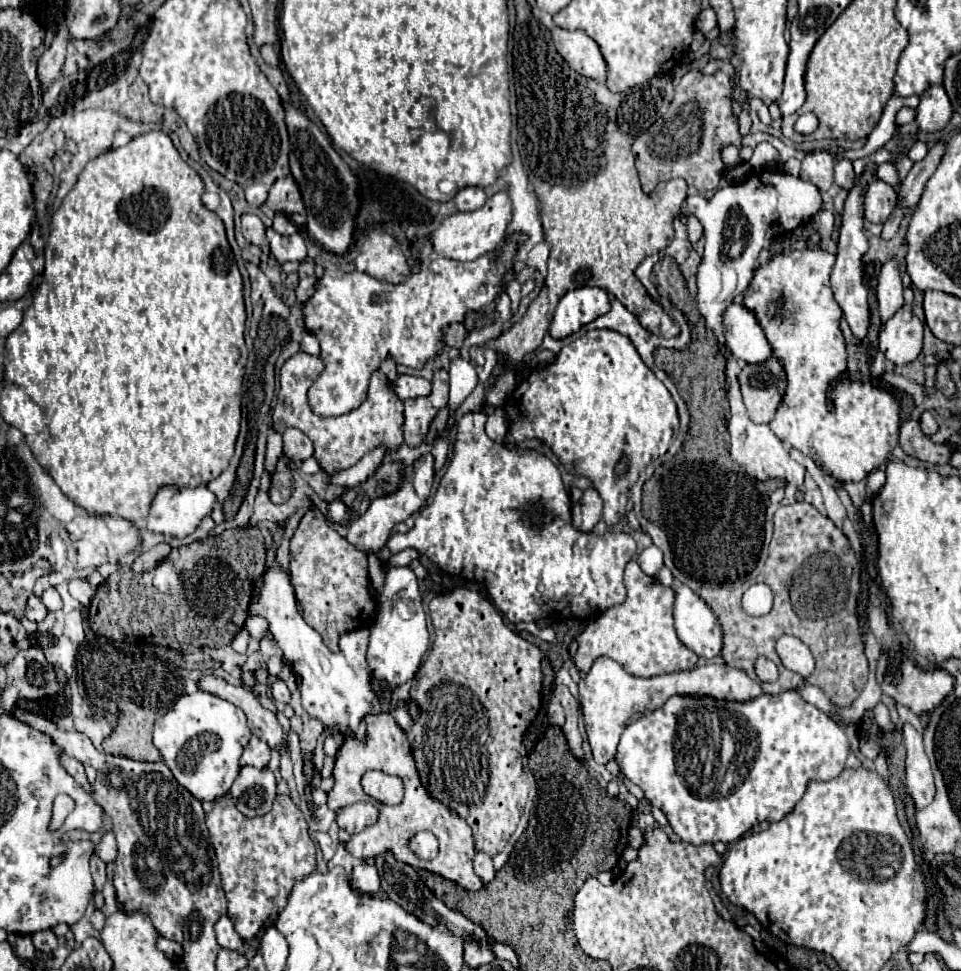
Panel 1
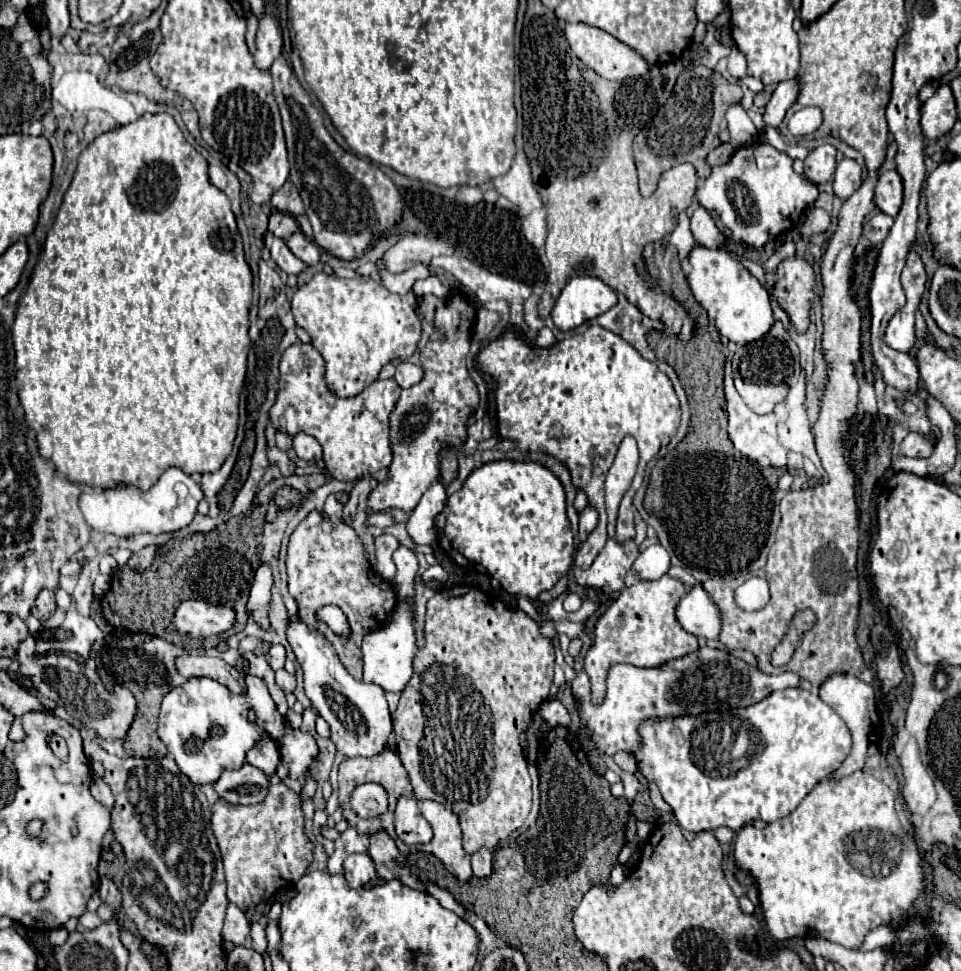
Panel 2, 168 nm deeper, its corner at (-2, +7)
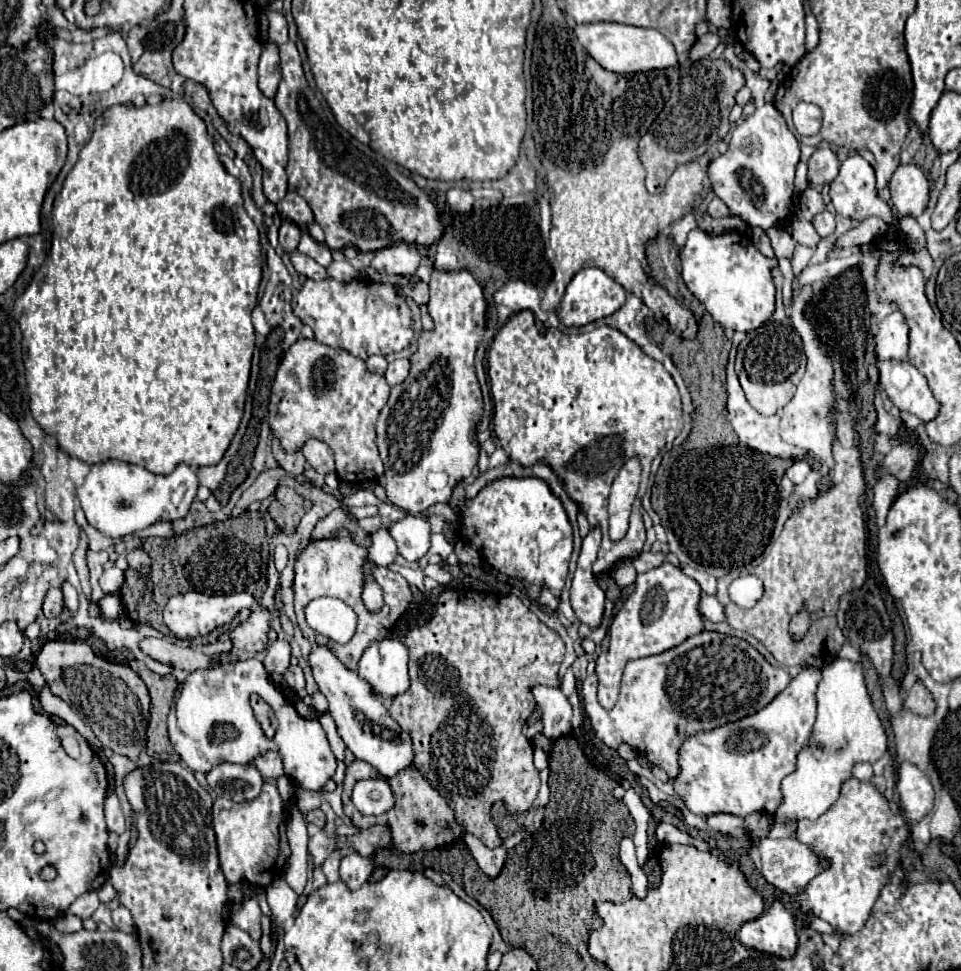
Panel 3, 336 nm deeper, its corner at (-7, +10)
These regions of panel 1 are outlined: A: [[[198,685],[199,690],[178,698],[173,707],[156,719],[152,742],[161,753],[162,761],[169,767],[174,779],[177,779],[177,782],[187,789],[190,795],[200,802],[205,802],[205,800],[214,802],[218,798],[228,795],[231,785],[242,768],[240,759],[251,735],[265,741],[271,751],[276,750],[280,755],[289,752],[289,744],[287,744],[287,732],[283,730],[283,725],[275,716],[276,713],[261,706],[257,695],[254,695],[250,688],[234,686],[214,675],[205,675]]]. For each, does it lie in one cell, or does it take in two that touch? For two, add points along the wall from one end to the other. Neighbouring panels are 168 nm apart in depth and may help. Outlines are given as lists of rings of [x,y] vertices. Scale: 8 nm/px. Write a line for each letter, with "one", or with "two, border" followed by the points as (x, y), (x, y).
A: two, border (199, 689), (204, 689), (236, 705), (243, 712), (251, 734)

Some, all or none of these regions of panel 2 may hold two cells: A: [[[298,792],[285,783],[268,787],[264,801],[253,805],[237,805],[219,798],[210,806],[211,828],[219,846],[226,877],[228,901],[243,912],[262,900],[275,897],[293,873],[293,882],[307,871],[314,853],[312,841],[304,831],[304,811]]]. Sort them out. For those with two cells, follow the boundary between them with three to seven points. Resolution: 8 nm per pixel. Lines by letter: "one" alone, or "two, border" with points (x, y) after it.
A: one

